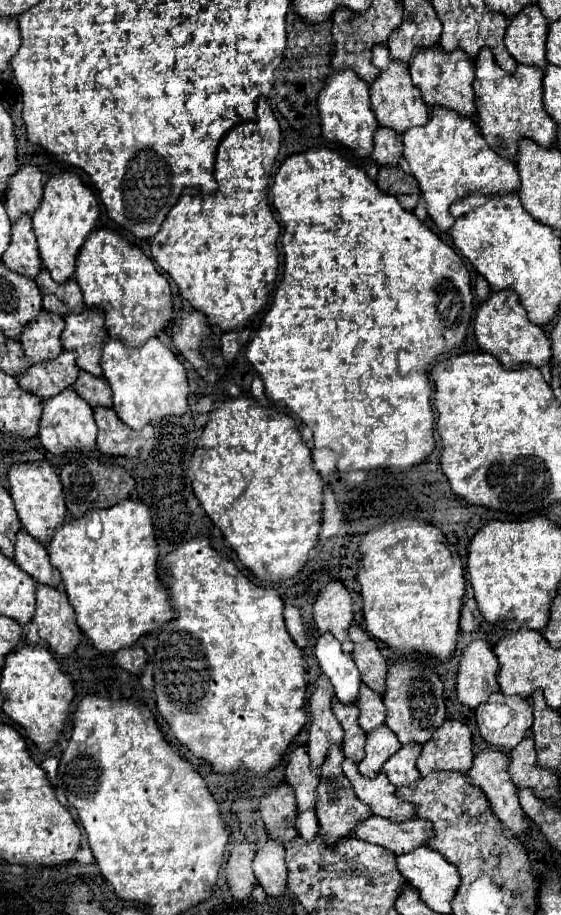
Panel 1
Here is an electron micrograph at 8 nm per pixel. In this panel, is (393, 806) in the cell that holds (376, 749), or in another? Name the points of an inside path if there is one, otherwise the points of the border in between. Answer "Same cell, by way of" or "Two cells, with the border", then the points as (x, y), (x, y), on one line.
Two cells, with the border (358, 763), (357, 768), (359, 774), (370, 779), (376, 778), (383, 771)

